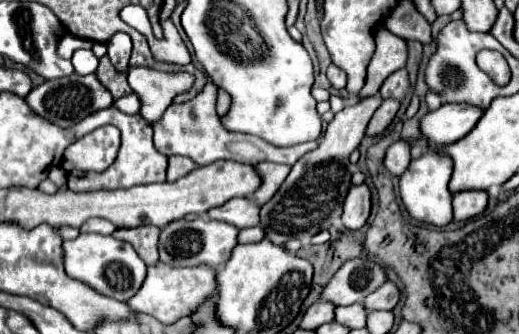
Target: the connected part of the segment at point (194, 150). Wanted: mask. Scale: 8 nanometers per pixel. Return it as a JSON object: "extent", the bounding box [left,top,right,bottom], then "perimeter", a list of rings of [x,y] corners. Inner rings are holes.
{"extent":[153,80,319,166],"perimeter":[[[211,80],[205,84],[203,92],[199,92],[193,100],[189,100],[185,104],[171,104],[163,112],[161,120],[157,124],[153,124],[153,128],[155,128],[155,136],[153,136],[155,148],[165,156],[181,154],[181,156],[189,156],[197,166],[207,166],[215,160],[229,160],[229,156],[239,156],[239,154],[231,152],[231,148],[229,148],[231,142],[247,142],[249,148],[251,148],[251,154],[247,154],[247,156],[277,156],[277,158],[231,158],[231,160],[239,160],[239,162],[247,162],[247,164],[259,164],[259,162],[265,162],[265,160],[275,160],[277,164],[293,166],[305,152],[317,148],[317,144],[319,144],[317,140],[313,140],[313,142],[303,142],[303,144],[279,148],[279,146],[273,146],[273,144],[261,140],[257,136],[251,136],[251,134],[229,132],[221,124],[221,118],[215,110],[215,104],[217,104],[217,86]]]}

